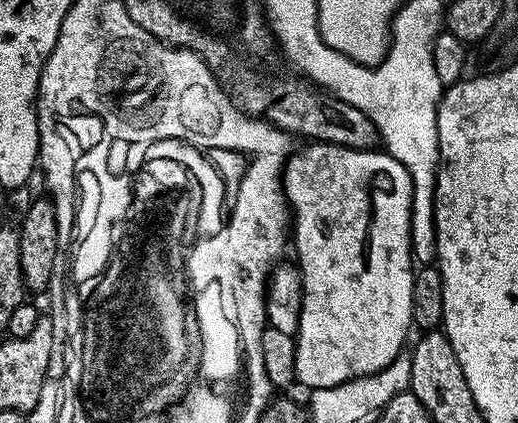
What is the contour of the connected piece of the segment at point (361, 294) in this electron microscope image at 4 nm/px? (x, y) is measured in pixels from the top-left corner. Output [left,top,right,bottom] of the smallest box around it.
[280,141,416,391]

